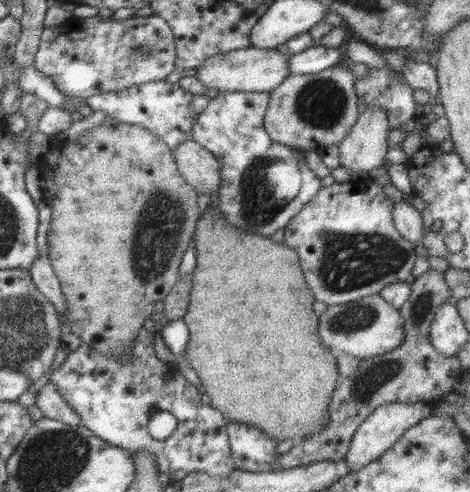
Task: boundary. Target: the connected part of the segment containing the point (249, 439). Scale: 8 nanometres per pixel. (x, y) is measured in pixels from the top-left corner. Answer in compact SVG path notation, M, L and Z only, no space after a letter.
M229 422L226 433L235 469L251 472L271 471L276 458L278 440L245 423Z

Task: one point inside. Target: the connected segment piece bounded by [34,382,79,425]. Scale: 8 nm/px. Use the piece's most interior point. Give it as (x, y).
(51, 405)

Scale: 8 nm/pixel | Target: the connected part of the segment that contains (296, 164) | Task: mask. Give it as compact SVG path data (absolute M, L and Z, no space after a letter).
M218 92L216 96L210 98L205 108L198 114L195 115L193 121L193 131L191 134L191 139L197 142L202 148L205 148L211 155L217 159L219 162L219 178L221 180L218 186L218 209L224 214L224 217L237 228L241 230L246 230L255 234L265 235L269 237L278 228L284 228L284 226L291 220L292 216L295 216L296 212L299 212L300 208L303 208L304 204L307 204L316 194L317 191L322 187L320 183L320 178L308 167L305 151L301 149L293 149L283 144L277 144L269 139L267 131L264 129L264 114L266 113L266 108L269 102L268 92Z

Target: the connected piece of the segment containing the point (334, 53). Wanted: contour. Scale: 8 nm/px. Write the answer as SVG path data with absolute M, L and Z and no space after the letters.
M315 45L287 57L287 71L289 75L314 74L337 65L343 55L339 48L326 48Z

